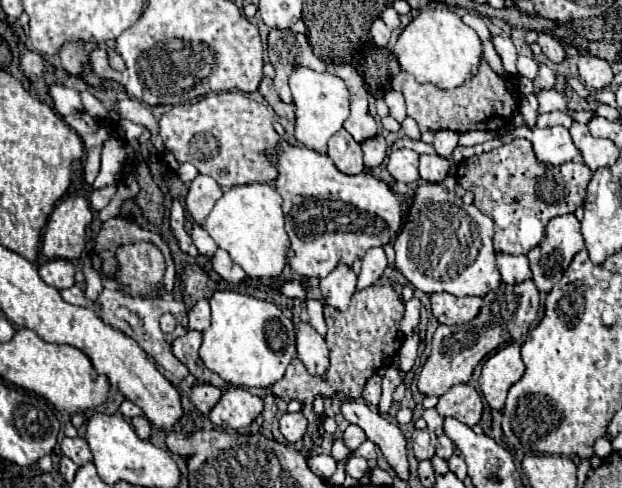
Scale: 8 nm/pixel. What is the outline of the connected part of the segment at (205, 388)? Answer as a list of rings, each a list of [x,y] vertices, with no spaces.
[[[193,384],[193,386],[191,386],[189,400],[191,400],[191,404],[193,404],[199,412],[207,414],[207,412],[219,402],[221,394],[223,394],[223,390],[215,388],[215,386],[211,386],[211,384]]]

